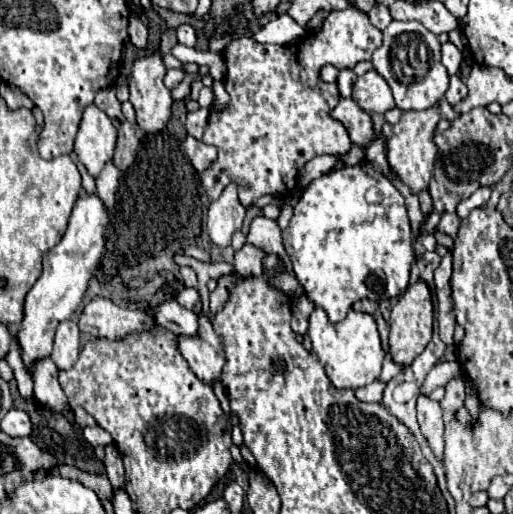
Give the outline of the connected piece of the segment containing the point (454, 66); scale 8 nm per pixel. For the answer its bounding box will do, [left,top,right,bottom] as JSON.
[441,42,463,76]

